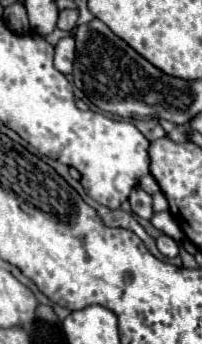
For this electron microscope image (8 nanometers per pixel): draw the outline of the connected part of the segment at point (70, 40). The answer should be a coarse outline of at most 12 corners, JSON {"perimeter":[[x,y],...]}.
{"perimeter":[[74,37],[60,39],[54,65],[66,75],[74,63]]}

